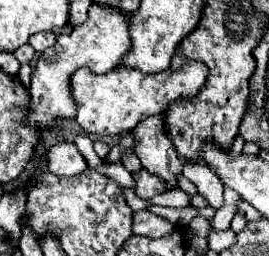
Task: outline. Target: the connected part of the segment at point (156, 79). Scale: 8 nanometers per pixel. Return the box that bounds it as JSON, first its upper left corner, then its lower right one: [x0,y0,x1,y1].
[71,61,207,135]

